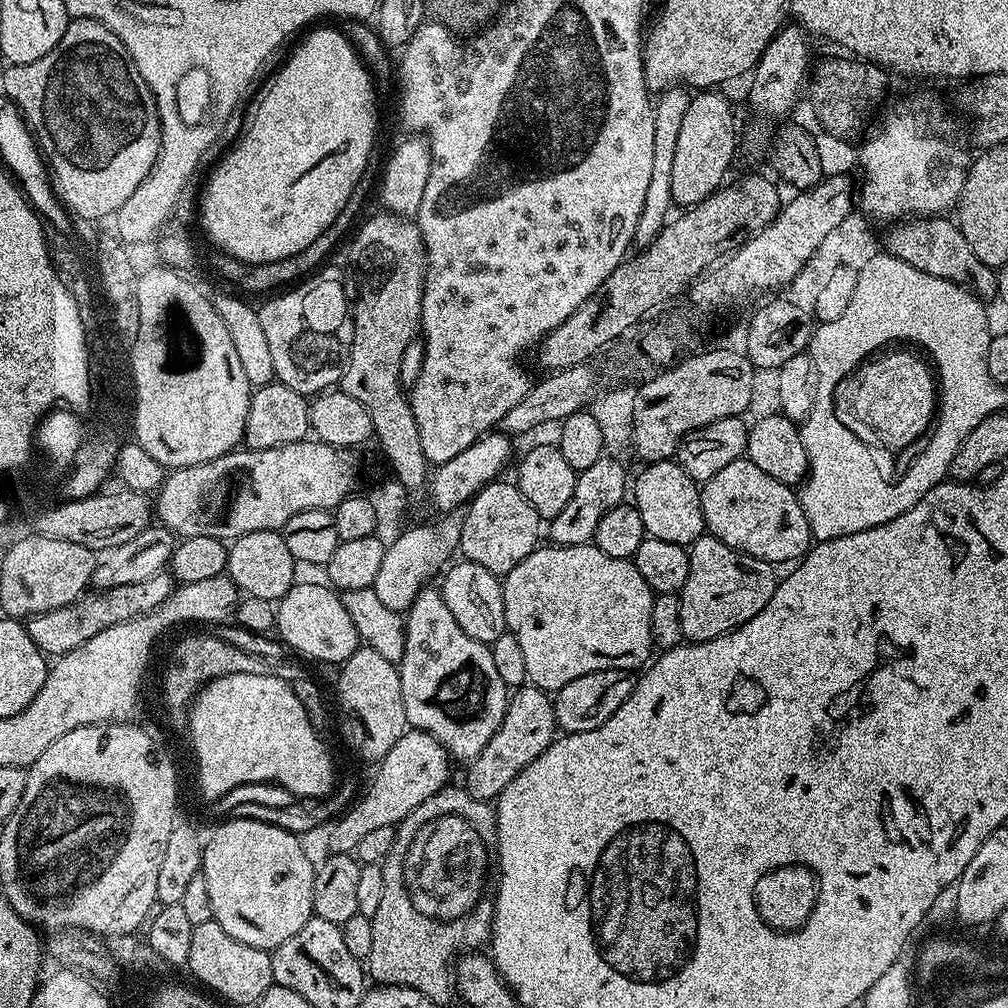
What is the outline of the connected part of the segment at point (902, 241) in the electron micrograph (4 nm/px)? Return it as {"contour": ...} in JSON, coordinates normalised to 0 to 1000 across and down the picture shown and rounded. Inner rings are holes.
{"contour":[[[933,212],[920,216],[898,217],[892,223],[894,224],[893,234],[876,235],[876,249],[882,254],[889,254],[895,260],[907,264],[907,268],[915,268],[915,272],[927,272],[927,276],[938,276],[947,282],[955,282],[957,286],[967,290],[973,299],[987,299],[987,269],[970,260],[970,252],[962,248],[962,240],[958,240],[951,221],[947,217],[937,217],[940,216]]]}

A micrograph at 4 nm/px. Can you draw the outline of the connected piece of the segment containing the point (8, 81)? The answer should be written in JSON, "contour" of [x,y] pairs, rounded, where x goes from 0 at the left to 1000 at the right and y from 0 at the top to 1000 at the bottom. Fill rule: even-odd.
{"contour":[[[71,18],[65,26],[65,34],[62,34],[58,46],[54,46],[50,54],[38,58],[38,62],[14,63],[5,68],[3,94],[18,106],[28,126],[31,127],[47,166],[50,168],[52,187],[63,206],[68,211],[72,210],[73,213],[80,214],[81,217],[89,218],[89,220],[96,220],[103,212],[118,210],[125,196],[129,196],[129,192],[133,192],[133,188],[137,188],[137,185],[141,185],[141,181],[150,173],[151,166],[155,164],[155,159],[159,155],[159,114],[155,112],[155,97],[149,85],[145,85],[141,73],[137,73],[135,63],[127,57],[123,43],[105,26],[101,26],[101,22]]]}

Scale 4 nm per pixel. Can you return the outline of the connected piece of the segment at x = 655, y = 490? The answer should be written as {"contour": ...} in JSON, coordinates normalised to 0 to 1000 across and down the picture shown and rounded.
{"contour":[[[670,455],[653,456],[644,459],[635,468],[635,473],[630,473],[629,484],[631,480],[631,496],[629,495],[629,503],[633,506],[633,510],[637,514],[637,522],[643,532],[653,534],[657,538],[669,538],[670,540],[678,540],[686,542],[693,532],[699,531],[698,511],[696,510],[696,502],[694,501],[694,484],[691,477],[685,474],[685,470],[681,470],[681,466],[676,460],[672,460]]]}

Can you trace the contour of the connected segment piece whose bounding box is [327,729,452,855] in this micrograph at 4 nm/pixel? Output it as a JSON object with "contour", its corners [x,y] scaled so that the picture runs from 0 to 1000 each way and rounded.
{"contour":[[[404,723],[399,732],[387,742],[385,749],[381,750],[374,759],[375,766],[365,783],[358,789],[353,797],[350,797],[327,820],[325,827],[325,842],[330,848],[346,848],[350,846],[361,828],[372,824],[374,820],[396,818],[398,814],[410,806],[421,795],[425,795],[431,787],[435,787],[445,777],[447,753],[444,746],[429,729],[413,723]]]}

